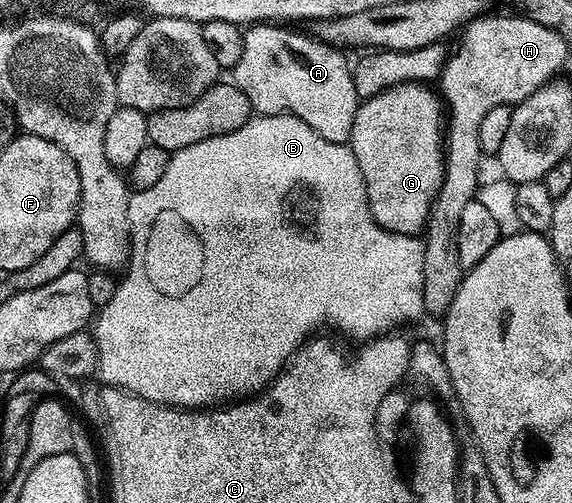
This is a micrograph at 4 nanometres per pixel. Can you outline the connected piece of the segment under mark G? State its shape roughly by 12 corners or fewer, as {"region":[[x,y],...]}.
{"region":[[423,82],[357,106],[350,146],[380,227],[419,236],[446,111]]}

